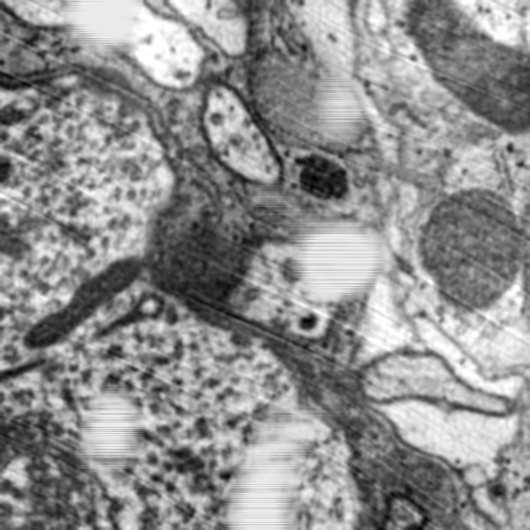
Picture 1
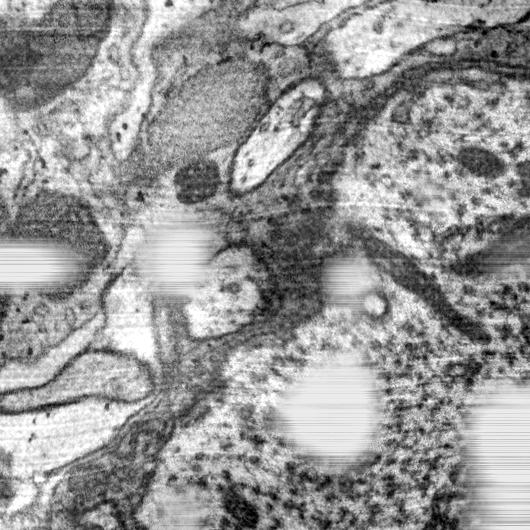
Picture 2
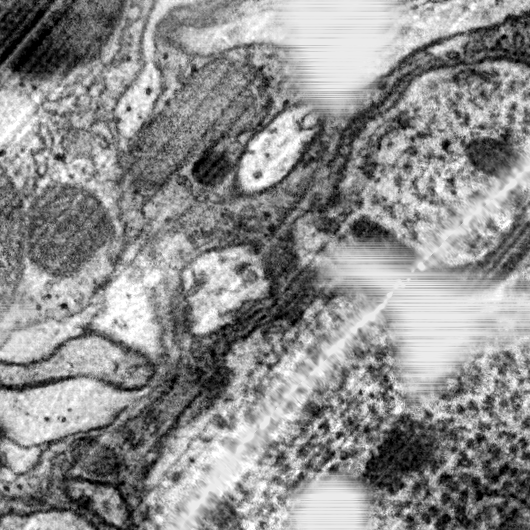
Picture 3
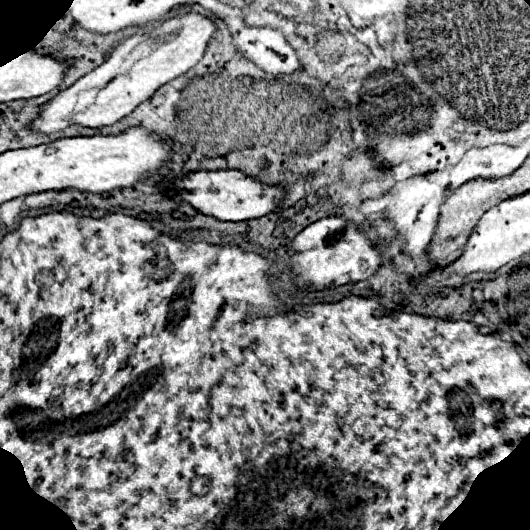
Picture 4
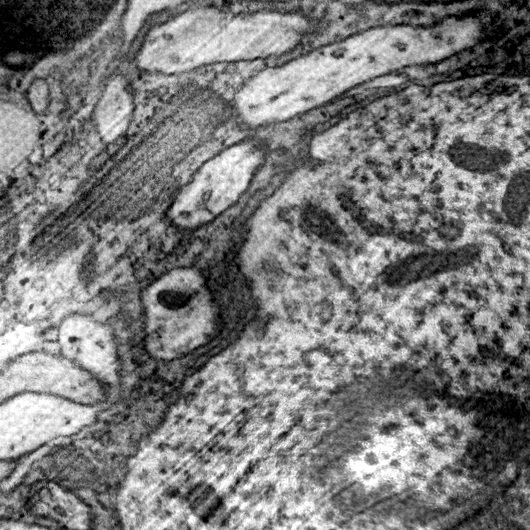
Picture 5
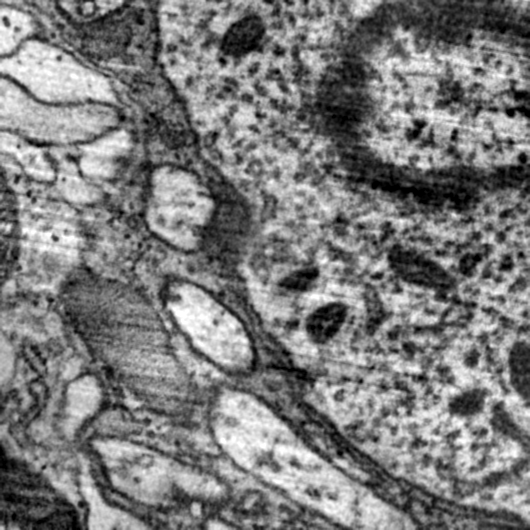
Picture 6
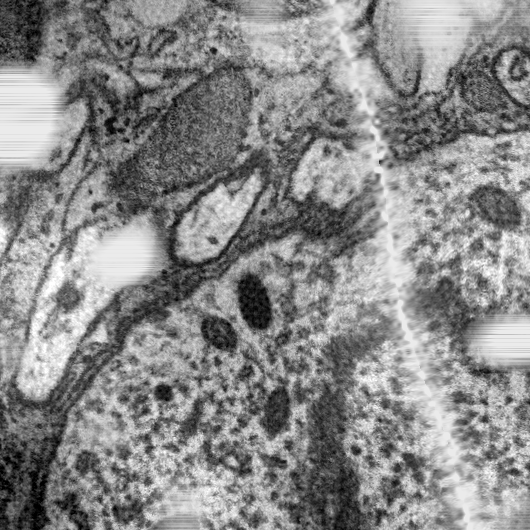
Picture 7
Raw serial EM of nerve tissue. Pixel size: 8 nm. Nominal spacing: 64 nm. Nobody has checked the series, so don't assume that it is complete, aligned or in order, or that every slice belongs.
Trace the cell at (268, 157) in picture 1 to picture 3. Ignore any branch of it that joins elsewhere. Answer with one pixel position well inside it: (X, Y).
(270, 155)

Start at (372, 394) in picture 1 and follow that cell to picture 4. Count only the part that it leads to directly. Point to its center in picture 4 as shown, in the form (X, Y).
(465, 208)

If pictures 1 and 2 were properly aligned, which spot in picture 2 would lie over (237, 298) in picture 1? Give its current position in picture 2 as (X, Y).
(290, 294)

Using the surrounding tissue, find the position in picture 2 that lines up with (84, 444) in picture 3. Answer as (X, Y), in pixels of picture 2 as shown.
(74, 471)

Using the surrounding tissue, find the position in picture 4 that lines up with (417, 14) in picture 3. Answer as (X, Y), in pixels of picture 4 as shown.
(1, 169)

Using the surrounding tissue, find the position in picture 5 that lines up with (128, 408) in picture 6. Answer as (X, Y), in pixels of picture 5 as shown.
(147, 105)

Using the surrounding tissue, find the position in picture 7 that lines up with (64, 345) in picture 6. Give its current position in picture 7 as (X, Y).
(174, 79)

